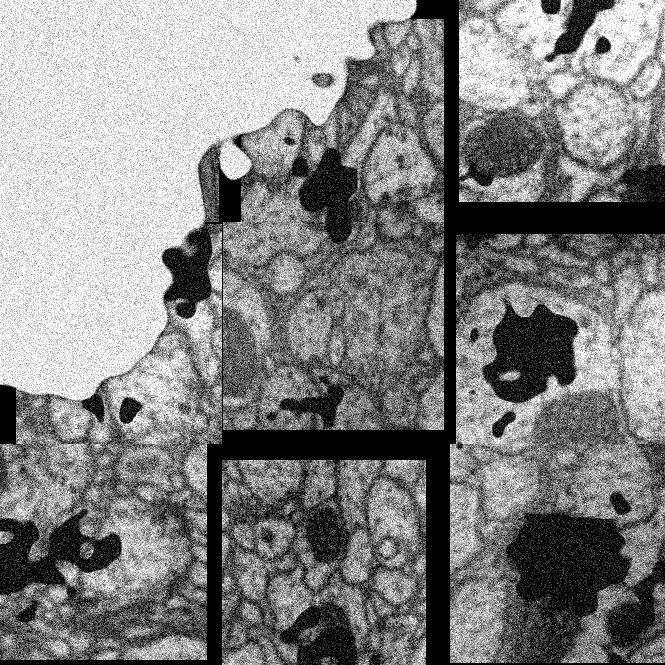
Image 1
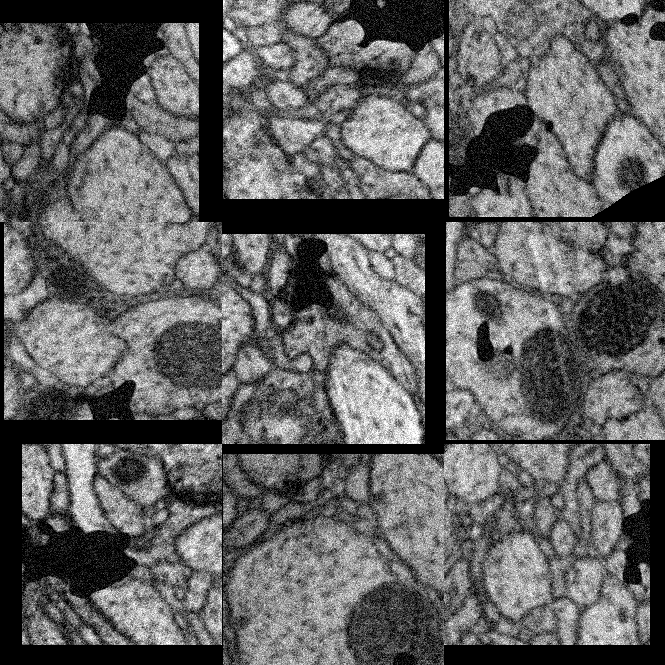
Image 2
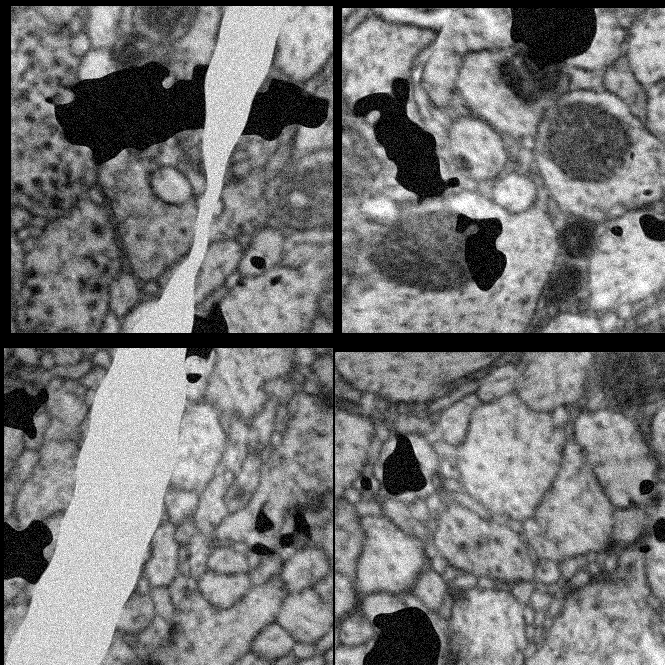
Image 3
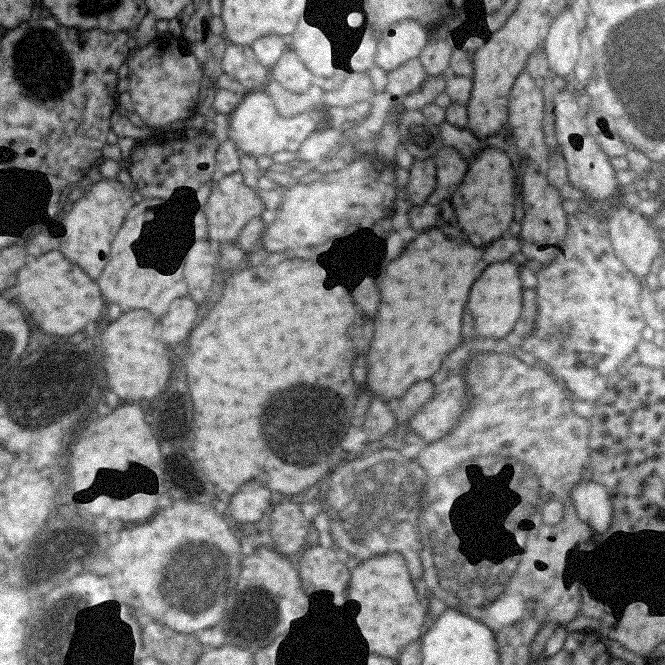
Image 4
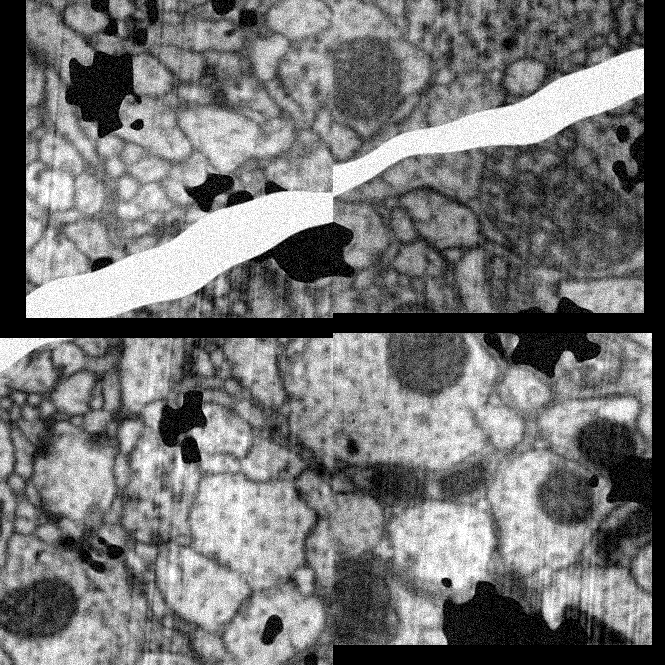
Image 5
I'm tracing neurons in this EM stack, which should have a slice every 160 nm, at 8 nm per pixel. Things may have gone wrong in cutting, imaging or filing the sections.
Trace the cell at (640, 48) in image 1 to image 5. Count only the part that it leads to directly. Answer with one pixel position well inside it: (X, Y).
(261, 530)

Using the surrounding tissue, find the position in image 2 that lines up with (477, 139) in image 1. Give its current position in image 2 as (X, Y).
(590, 321)

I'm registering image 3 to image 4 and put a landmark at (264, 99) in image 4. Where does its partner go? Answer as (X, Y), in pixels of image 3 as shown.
(382, 578)

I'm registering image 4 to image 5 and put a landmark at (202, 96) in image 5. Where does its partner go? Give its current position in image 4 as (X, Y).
(521, 154)

